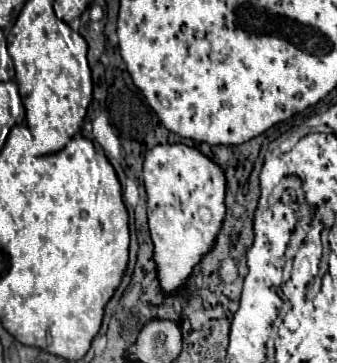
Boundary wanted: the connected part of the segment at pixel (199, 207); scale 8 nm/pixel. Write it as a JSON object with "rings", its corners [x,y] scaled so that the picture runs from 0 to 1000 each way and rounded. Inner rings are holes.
{"rings":[[[493,394],[463,399],[439,416],[427,438],[427,515],[439,537],[439,620],[457,669],[457,719],[463,752],[475,774],[475,796],[487,813],[540,807],[558,791],[558,769],[576,736],[599,719],[611,697],[641,675],[647,642],[659,631],[671,598],[671,482],[665,466],[593,421],[582,405],[558,405],[546,394]]]}

